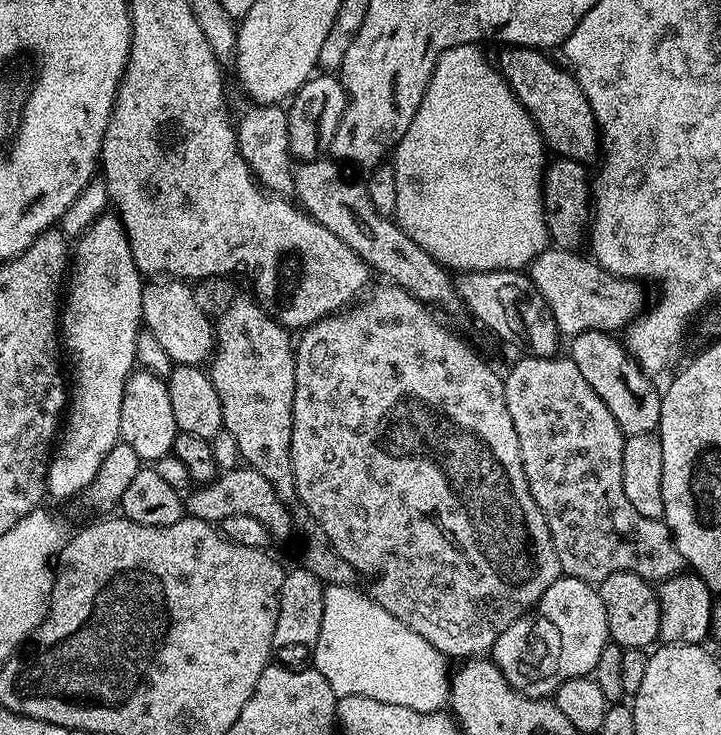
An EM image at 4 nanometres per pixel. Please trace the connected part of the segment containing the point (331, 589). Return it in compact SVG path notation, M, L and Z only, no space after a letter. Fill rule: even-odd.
M352 584L325 587L322 630L313 652L311 663L330 682L338 698L365 696L419 712L439 712L449 703L449 657L430 646L422 634L414 634L410 626L398 622L367 591L359 592Z

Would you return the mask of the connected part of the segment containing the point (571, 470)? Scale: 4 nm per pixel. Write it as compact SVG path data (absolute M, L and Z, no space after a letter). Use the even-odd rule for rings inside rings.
M524 354L519 358L521 360L509 370L508 376L506 372L503 377L506 410L510 410L510 422L514 422L514 434L518 434L518 446L522 454L522 466L526 474L526 482L530 486L530 494L534 494L534 502L538 502L538 510L542 510L542 514L546 518L546 526L550 530L550 538L554 542L554 550L558 554L561 573L585 580L593 586L599 585L600 581L615 572L638 574L643 580L649 582L659 582L676 576L685 567L685 563L682 554L676 549L668 525L663 520L642 518L642 514L638 514L638 510L634 510L633 504L626 498L626 489L622 486L622 450L626 437L618 426L614 414L610 414L610 410L606 410L606 402L602 402L602 398L598 398L598 394L594 394L594 390L590 390L590 382L586 382L586 378L582 378L578 366L574 366L574 362L567 355L530 356Z

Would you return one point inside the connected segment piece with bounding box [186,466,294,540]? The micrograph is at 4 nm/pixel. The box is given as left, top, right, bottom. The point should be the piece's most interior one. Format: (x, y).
(242, 490)

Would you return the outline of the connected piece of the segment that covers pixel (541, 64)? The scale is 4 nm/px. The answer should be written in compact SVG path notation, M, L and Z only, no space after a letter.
M508 46L503 51L498 59L498 70L520 99L520 105L530 114L545 145L551 151L553 148L556 156L581 162L595 161L601 151L600 130L596 126L594 110L590 110L590 102L571 71L564 66L556 68L555 62L548 57L551 55L538 48Z

